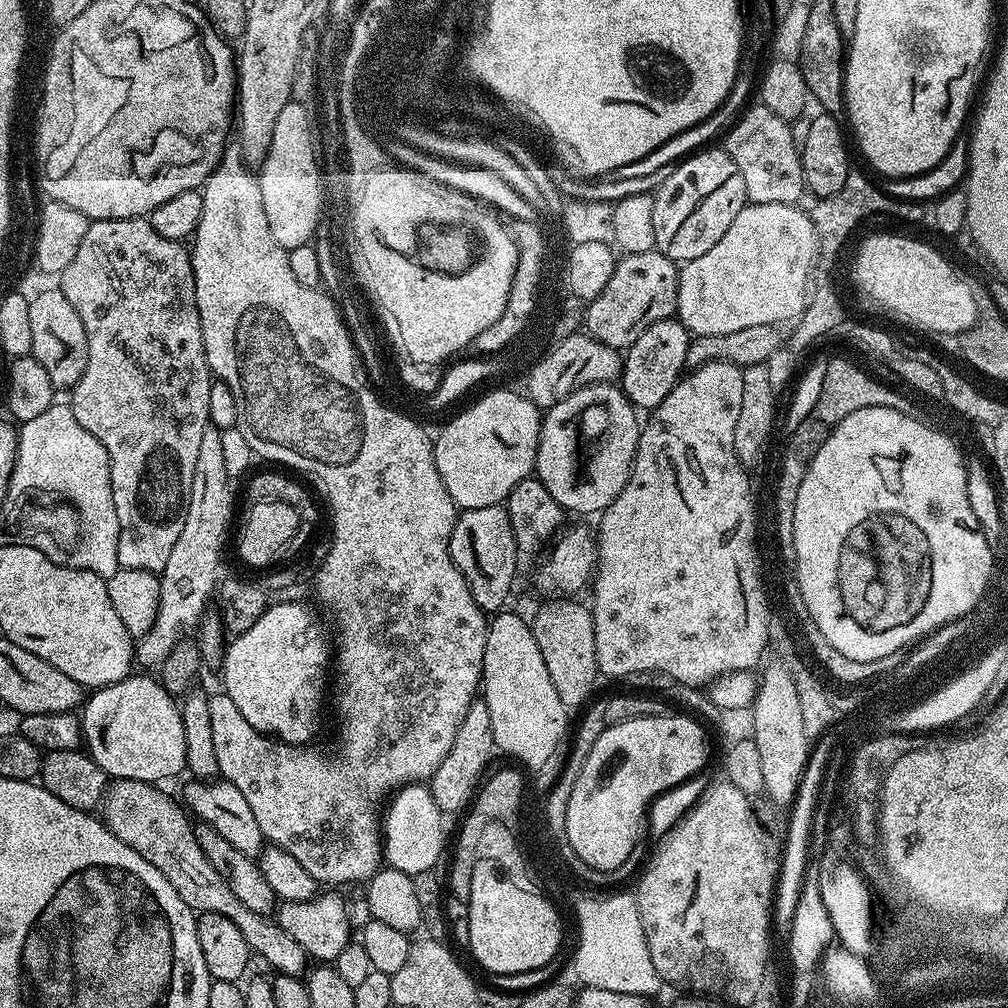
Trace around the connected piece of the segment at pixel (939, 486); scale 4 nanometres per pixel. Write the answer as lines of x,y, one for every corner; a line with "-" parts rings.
867,408
850,414
850,418
842,418
842,422
822,442
818,454
810,462
806,470
806,478
802,478
802,486
798,486
798,498
794,502
794,522
792,523
793,554
795,556
795,581
804,599
806,610
815,624
815,631
824,635
824,640
831,651
844,654
847,659
854,659
859,666
874,662
876,657
886,656
909,647
907,636
917,636
921,630
934,622
947,620
950,614
962,611
962,606
970,602
970,598
978,594
983,587
983,571
986,568
986,550
982,545
981,528
974,512
970,508
967,497
966,456
956,449
947,431
928,432
928,428
920,428
920,424
912,424
912,420
904,420
898,410
885,408

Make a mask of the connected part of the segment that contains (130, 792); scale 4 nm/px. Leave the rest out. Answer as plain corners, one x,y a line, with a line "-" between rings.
112,780
102,801
102,819
108,825
109,830
122,842
126,842
126,846
130,846
130,850
142,854
142,858
146,858
146,862
150,862
150,866
162,870
166,882
170,882
170,886
174,886
174,890
178,890
182,902
186,902
186,906
190,906
193,912
222,914
226,918
230,918
230,922
234,922
234,926
238,926
242,938
246,938
249,949
255,955
257,952
270,967
277,968
275,971
279,975
303,977
310,968
308,952
302,950
302,946
298,946
298,942
294,942
294,938
290,938
290,934
286,934
286,930
282,930
282,926
278,926
275,919
254,914
252,910
242,906
242,902
238,902
237,896
230,891
230,886
226,886
222,874
218,874
218,870
214,870
214,866
210,866
210,858
206,858
206,854
202,854
202,846
198,846
196,830
189,813
179,803
176,805
166,793
159,792
158,789
156,784
143,784
141,780

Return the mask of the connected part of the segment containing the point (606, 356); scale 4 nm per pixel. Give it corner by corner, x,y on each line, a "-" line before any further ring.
575,334
551,345
532,367
527,369
526,395
536,403
537,408
547,410
553,408
558,402
562,402
562,398
574,394
574,390
591,384
613,383
621,371
622,356
617,349
598,342
593,336

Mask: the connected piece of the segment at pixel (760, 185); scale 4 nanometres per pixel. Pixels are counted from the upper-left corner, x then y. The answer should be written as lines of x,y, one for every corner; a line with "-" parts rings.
763,106
749,107
736,125
728,129
726,150
742,174
742,183
751,203
799,205
800,199
806,196
800,148
794,137
789,121
778,118
778,114

